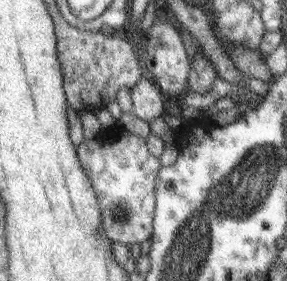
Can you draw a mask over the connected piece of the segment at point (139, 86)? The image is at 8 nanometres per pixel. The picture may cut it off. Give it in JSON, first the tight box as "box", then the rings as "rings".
{"box":[131,78,166,121],"rings":[[[143,78],[131,88],[133,112],[138,118],[151,121],[166,112],[164,103],[166,96],[153,79]]]}

